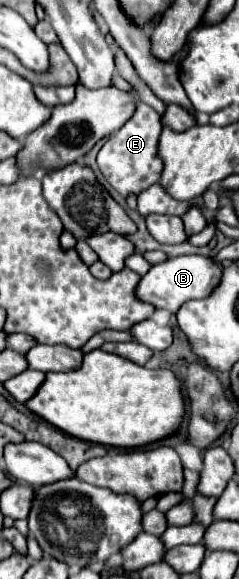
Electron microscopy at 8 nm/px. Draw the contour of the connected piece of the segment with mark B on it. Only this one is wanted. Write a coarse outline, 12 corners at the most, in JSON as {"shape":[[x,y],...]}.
{"shape":[[197,254],[167,258],[135,296],[175,314],[219,284],[221,264]]}

